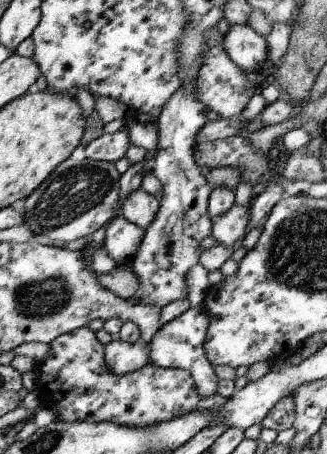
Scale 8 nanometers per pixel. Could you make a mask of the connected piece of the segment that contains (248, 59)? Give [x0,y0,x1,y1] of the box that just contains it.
[222,24,268,74]

